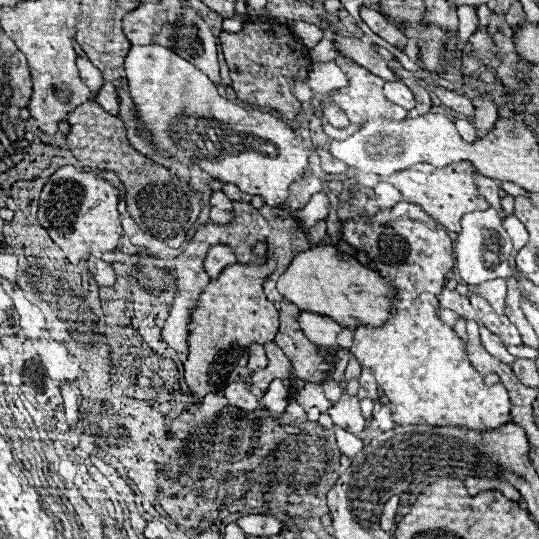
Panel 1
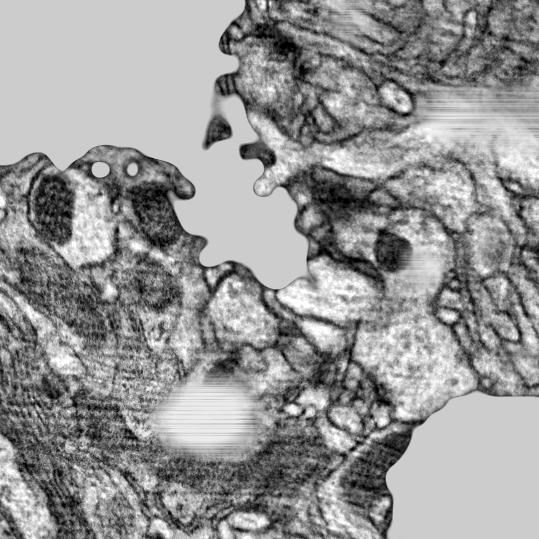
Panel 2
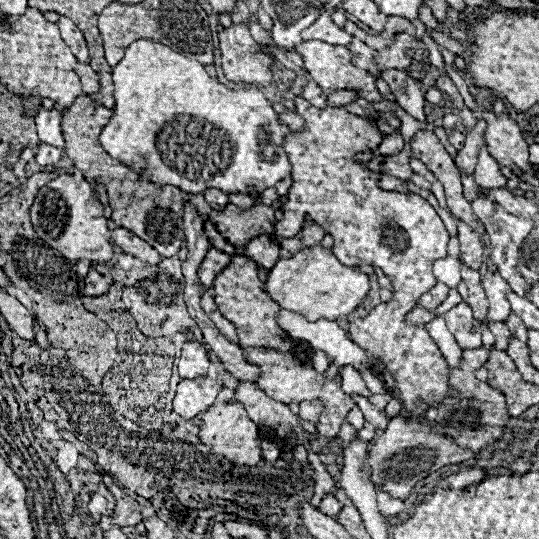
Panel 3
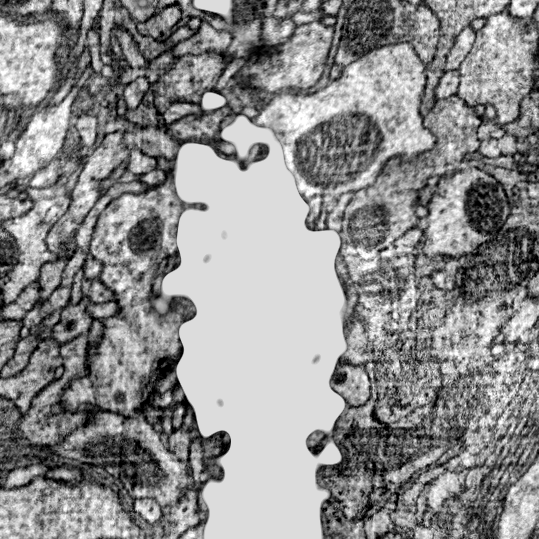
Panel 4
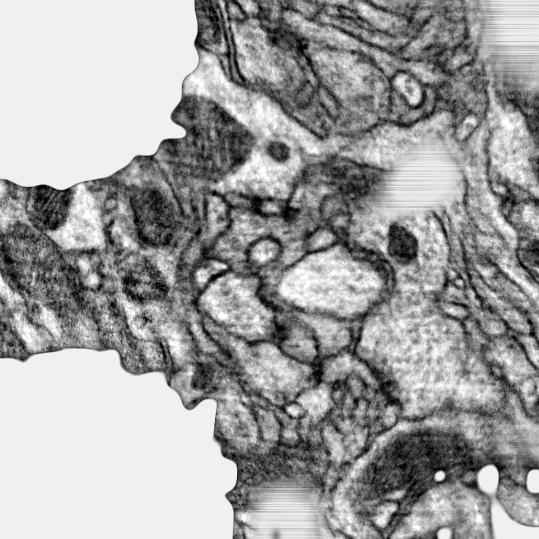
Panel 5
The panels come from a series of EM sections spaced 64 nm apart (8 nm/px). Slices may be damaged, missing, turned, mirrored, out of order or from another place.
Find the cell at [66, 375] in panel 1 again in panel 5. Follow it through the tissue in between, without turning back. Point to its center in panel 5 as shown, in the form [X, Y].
[35, 339]

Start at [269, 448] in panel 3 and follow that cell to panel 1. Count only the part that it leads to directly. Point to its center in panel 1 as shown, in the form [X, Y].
[275, 401]

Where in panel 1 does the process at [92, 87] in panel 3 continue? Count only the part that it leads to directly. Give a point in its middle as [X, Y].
[108, 98]

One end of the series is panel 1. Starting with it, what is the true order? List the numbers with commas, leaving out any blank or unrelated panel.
1, 2, 5, 4, 3

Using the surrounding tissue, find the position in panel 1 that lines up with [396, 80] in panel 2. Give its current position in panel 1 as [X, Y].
[400, 76]

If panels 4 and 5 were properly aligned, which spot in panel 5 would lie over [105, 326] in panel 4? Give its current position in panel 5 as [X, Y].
[445, 323]

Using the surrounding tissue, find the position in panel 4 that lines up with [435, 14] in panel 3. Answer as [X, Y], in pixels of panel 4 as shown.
[110, 16]

